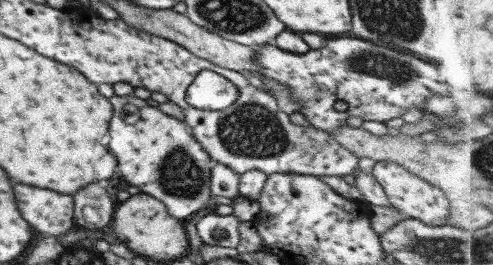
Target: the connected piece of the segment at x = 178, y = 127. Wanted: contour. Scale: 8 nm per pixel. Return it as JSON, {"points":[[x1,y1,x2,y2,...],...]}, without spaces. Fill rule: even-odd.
{"points":[[113,94,109,99,113,117,109,123,109,151,117,159,117,169,121,177,139,191,155,197,166,207,167,213,175,219,183,219,210,204,210,169,213,161,205,153,201,144,192,136,182,121,167,116,159,109,149,106,144,99,132,94,119,97]]}

